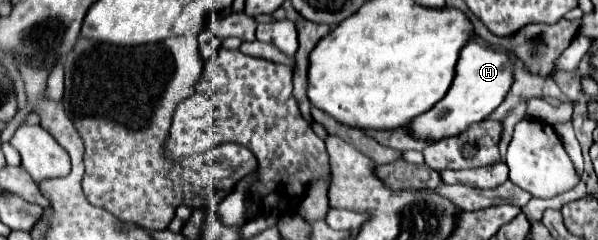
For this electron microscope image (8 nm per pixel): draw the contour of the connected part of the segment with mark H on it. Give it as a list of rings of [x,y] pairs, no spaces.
[[[468,43],[460,53],[454,83],[450,85],[444,99],[410,123],[414,135],[418,135],[418,139],[444,139],[462,133],[470,123],[484,121],[504,101],[512,83],[514,63],[508,53],[484,47],[480,43]]]

